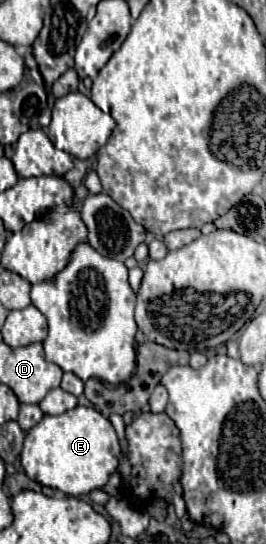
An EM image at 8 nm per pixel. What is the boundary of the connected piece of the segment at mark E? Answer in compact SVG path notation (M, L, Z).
M78 406L60 416L44 416L40 424L28 430L20 454L22 468L30 480L70 496L86 496L102 488L116 472L122 450L108 418L88 406Z

